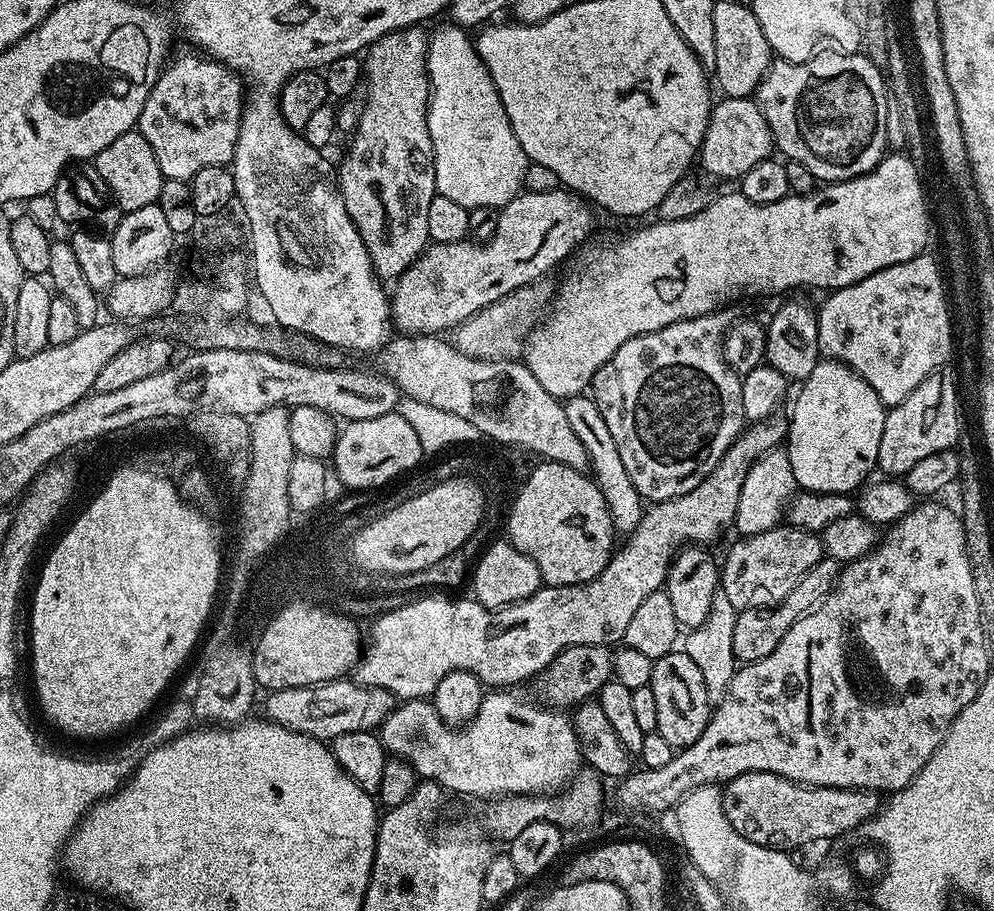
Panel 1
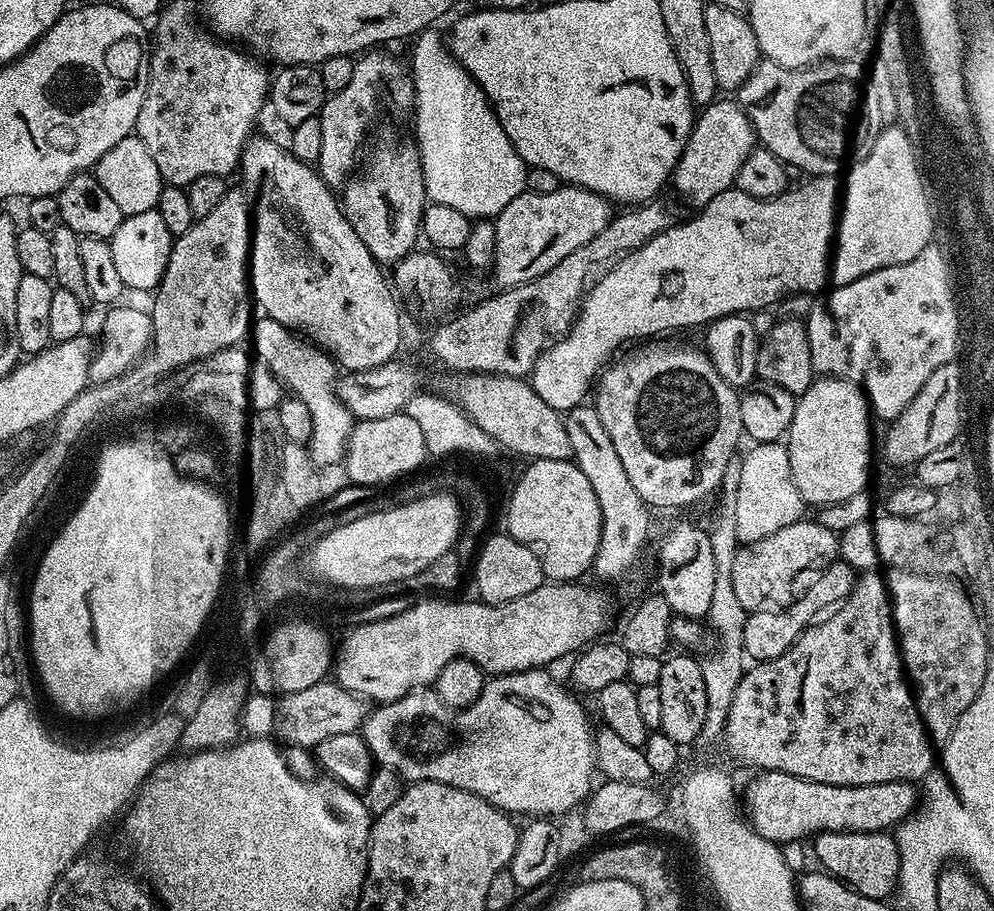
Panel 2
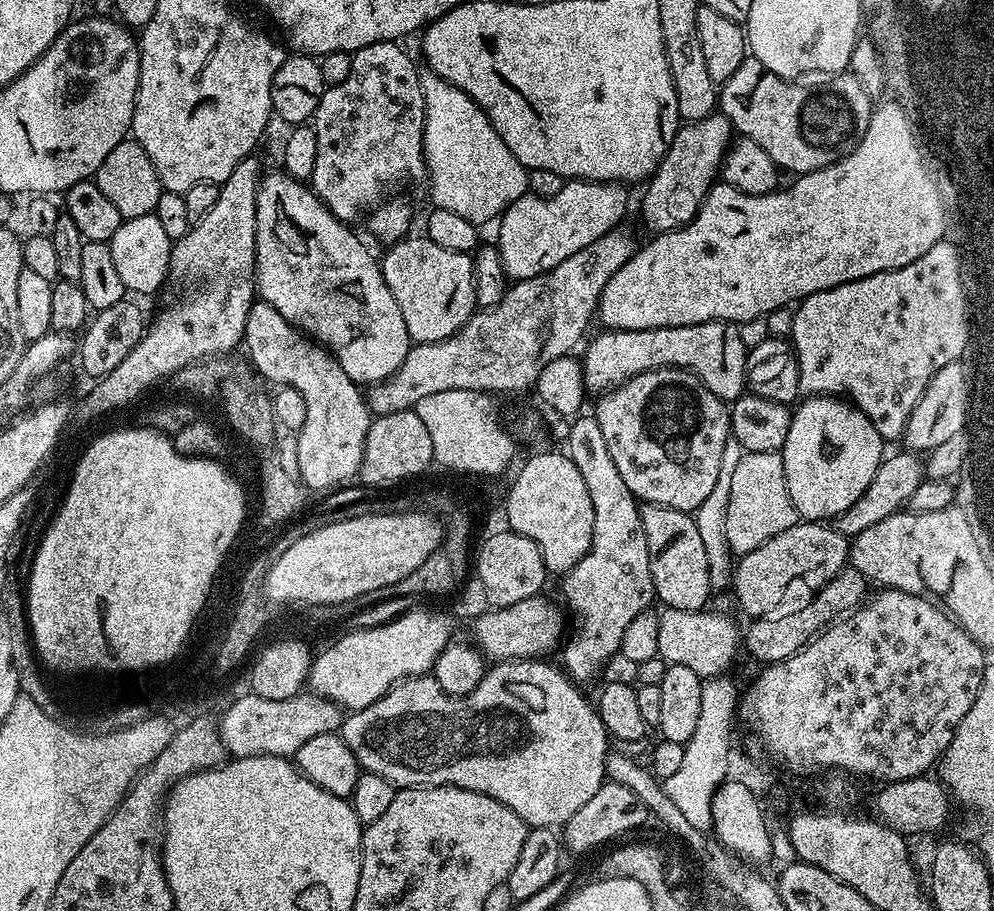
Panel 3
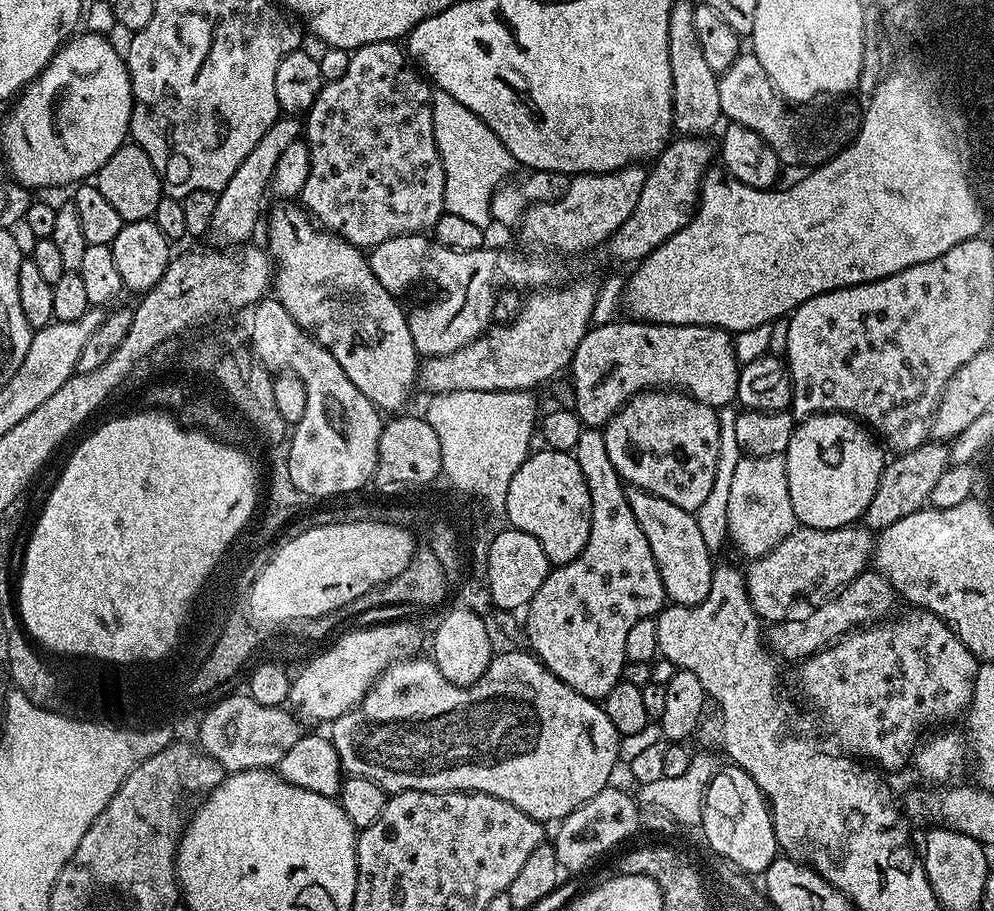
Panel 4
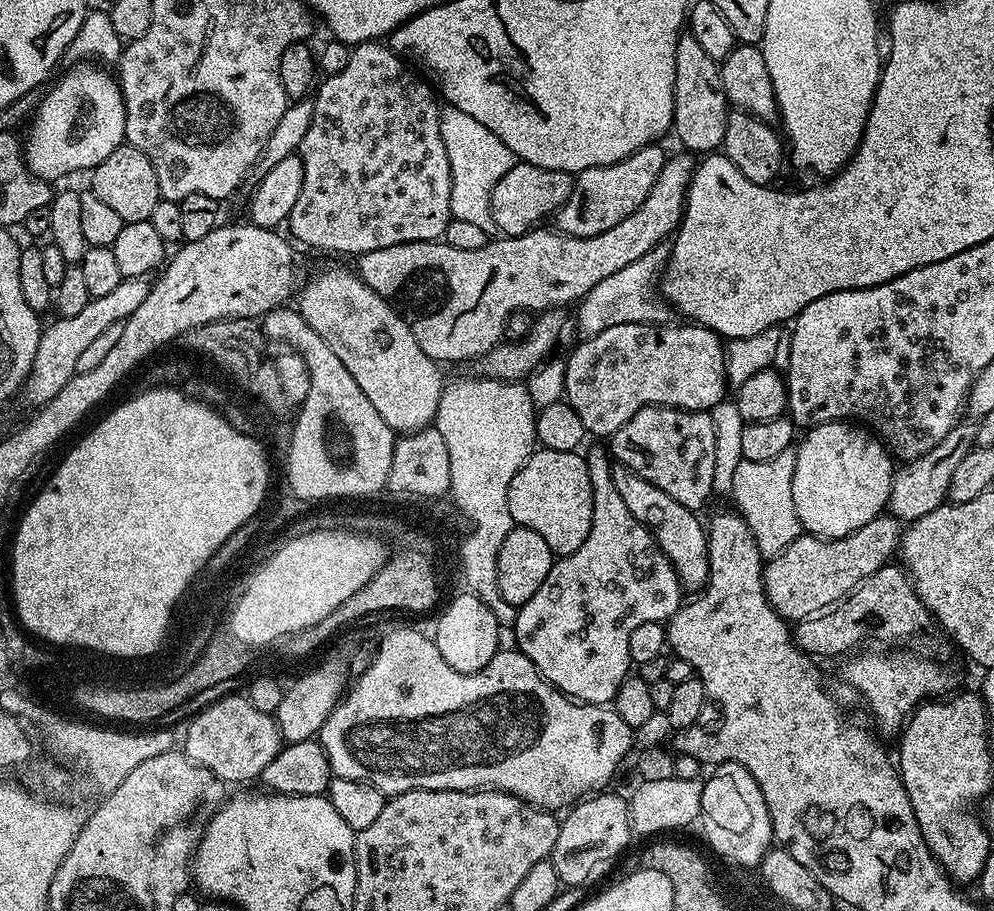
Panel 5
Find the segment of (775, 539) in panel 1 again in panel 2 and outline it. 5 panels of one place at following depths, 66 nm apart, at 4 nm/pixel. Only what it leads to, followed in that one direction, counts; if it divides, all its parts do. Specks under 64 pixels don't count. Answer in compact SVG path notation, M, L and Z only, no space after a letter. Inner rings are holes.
M802 518L762 542L740 544L734 554L734 566L730 570L730 579L734 582L734 595L738 602L749 612L775 612L784 607L790 599L788 591L792 588L792 579L803 574L807 568L832 563L838 556L837 533L826 530L815 519Z

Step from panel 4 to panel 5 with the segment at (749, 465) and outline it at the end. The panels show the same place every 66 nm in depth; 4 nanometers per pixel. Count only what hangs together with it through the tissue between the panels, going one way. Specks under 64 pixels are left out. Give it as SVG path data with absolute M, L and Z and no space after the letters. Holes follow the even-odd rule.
M791 447L766 462L742 459L738 462L738 470L734 470L730 499L736 503L733 504L735 511L739 512L746 526L750 526L750 534L754 534L761 557L771 558L782 554L782 550L786 550L786 546L790 546L790 542L802 534L798 510L794 510L795 461L796 449Z

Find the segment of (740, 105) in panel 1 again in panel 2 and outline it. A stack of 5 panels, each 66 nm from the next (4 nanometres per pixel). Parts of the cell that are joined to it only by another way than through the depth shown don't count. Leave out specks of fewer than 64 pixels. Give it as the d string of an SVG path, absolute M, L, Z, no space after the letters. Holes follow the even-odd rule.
M717 98L699 109L690 138L672 172L671 187L676 187L696 206L708 204L715 196L735 185L738 170L742 170L742 162L746 162L757 144L756 132L744 109L735 99Z

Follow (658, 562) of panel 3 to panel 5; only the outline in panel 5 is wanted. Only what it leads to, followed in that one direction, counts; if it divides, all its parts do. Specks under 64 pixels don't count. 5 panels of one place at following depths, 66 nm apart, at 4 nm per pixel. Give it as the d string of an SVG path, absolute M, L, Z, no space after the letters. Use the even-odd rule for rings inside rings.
M622 463L612 464L612 478L614 490L618 490L622 502L626 502L626 510L630 510L638 522L648 525L656 537L657 546L664 551L666 558L670 558L681 585L685 589L703 589L708 582L708 534L702 520L700 524L696 517L699 515L693 509L682 506L682 502L674 502L666 490L658 490L658 486L646 482L646 478L634 474Z

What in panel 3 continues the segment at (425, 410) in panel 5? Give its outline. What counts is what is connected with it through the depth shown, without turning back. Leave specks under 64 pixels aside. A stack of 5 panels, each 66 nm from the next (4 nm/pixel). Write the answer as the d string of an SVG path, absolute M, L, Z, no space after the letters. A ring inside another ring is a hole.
M277 170L263 177L257 190L257 242L256 242L256 269L255 269L255 291L259 299L266 301L282 318L286 318L288 324L292 324L305 336L316 341L321 348L328 349L333 358L340 363L342 370L356 384L371 386L380 383L381 380L390 378L402 366L410 347L406 322L402 322L402 310L398 310L398 302L394 302L394 294L390 294L390 286L386 286L386 278L380 269L380 260L372 257L372 252L351 232L349 225L340 220L327 208L316 196L311 187L305 181L295 180L283 170Z

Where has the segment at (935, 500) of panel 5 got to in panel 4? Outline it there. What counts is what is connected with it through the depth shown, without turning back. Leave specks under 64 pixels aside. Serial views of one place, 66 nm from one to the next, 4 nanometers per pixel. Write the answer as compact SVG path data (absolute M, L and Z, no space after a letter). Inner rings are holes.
M925 442L920 448L893 455L885 463L878 490L874 490L874 498L870 498L870 506L866 506L862 517L863 527L879 530L894 526L894 522L902 522L906 514L914 514L918 509L925 507L932 499L934 486L938 486L938 478L942 478L948 467L950 448L944 442Z

